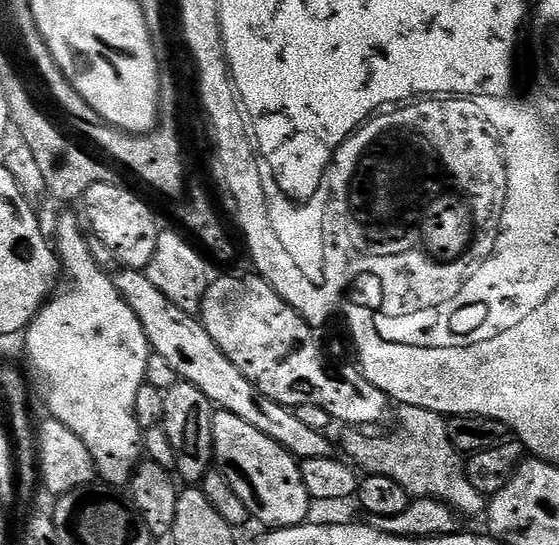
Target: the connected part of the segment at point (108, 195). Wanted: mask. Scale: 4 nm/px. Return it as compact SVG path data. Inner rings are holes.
M106 181L92 185L83 195L81 206L85 219L87 214L90 234L96 240L99 238L125 266L146 269L151 264L153 253L157 250L161 224L155 220L150 205L141 196L134 195L127 187L118 187L115 181Z

